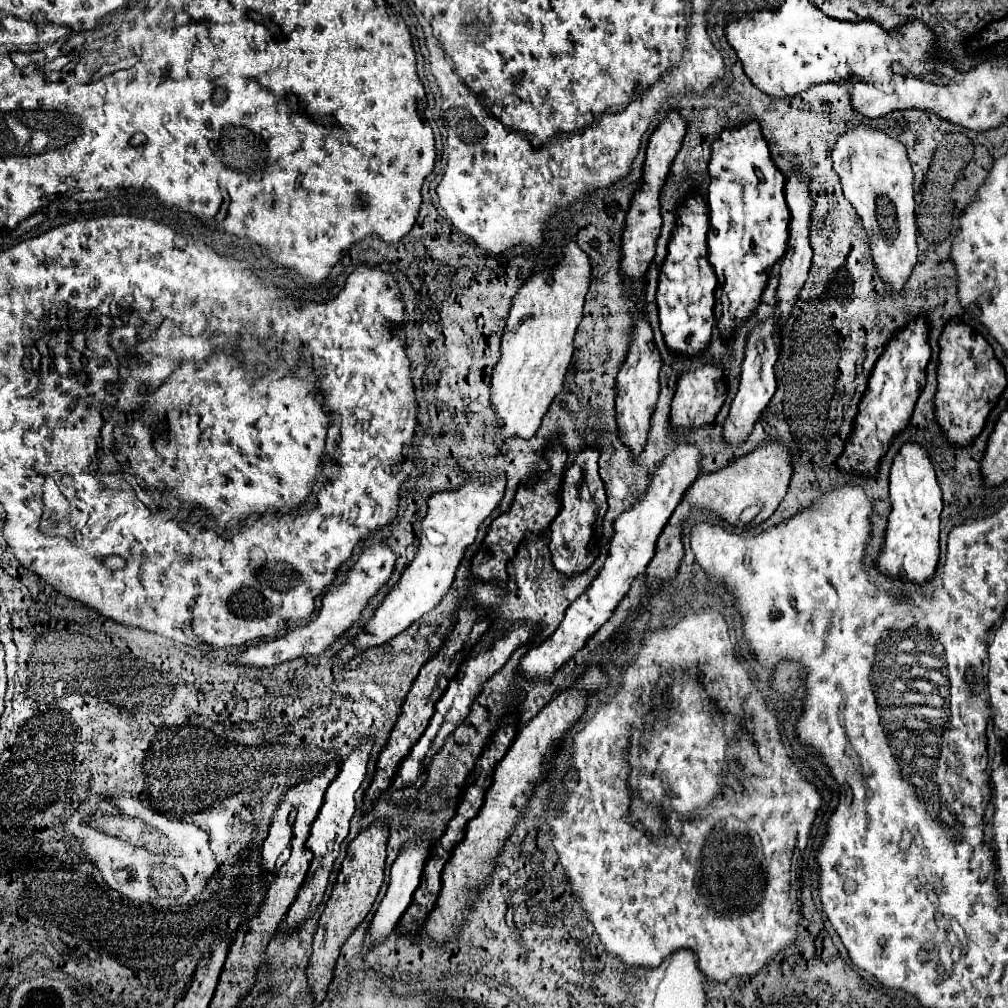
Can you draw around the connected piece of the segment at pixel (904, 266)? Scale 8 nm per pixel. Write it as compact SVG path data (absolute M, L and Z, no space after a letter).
M858 125L838 137L832 151L832 161L834 171L840 175L842 191L858 211L870 237L872 257L880 277L900 291L918 261L912 187L914 173L906 147L884 131Z

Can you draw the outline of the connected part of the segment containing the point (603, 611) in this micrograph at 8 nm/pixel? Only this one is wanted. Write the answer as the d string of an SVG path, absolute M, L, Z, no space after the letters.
M680 443L680 445L674 445L674 449L660 461L658 469L654 471L654 475L652 475L646 491L640 495L640 499L614 521L614 535L610 537L608 553L606 553L606 561L604 561L602 569L598 571L598 575L594 577L590 587L566 609L566 617L560 623L560 627L548 639L544 639L540 645L536 645L534 649L530 649L524 655L524 659L520 661L520 667L518 667L520 673L530 675L532 679L550 677L578 649L584 647L588 637L592 637L610 619L616 605L628 593L632 579L642 575L646 571L646 565L654 557L658 535L662 533L662 529L668 523L674 509L678 507L686 489L698 477L700 457L702 457L702 453L696 443Z

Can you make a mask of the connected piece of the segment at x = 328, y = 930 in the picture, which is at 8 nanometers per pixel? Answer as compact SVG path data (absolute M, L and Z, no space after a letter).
M380 819L374 821L368 829L362 829L356 839L348 845L346 859L342 861L342 867L338 871L338 879L334 883L334 889L330 893L330 899L320 915L318 921L318 931L314 935L314 953L308 963L308 979L310 987L316 995L316 1001L322 1001L326 995L326 987L332 981L332 971L334 963L340 955L340 947L344 941L352 935L352 931L364 921L364 917L370 913L372 903L378 897L378 891L382 887L382 877L384 877L384 861L386 861L386 845L388 845L390 829L388 821Z

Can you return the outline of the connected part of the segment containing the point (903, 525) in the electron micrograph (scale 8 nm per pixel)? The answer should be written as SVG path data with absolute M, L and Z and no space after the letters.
M908 441L896 453L890 469L890 503L892 511L888 515L886 543L876 565L882 573L922 583L934 575L938 565L938 533L942 513L942 491L924 445Z

